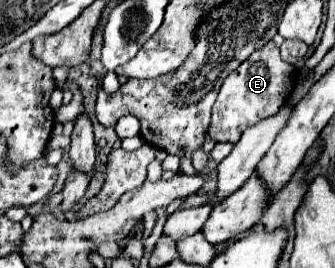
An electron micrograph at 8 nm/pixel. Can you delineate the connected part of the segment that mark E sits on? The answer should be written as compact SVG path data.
M274 41L266 43L262 49L256 49L236 71L232 71L216 97L216 103L212 107L212 123L208 129L208 135L214 141L230 141L236 143L238 137L258 121L272 117L282 107L284 99L292 93L296 85L296 67L282 61L280 49Z

